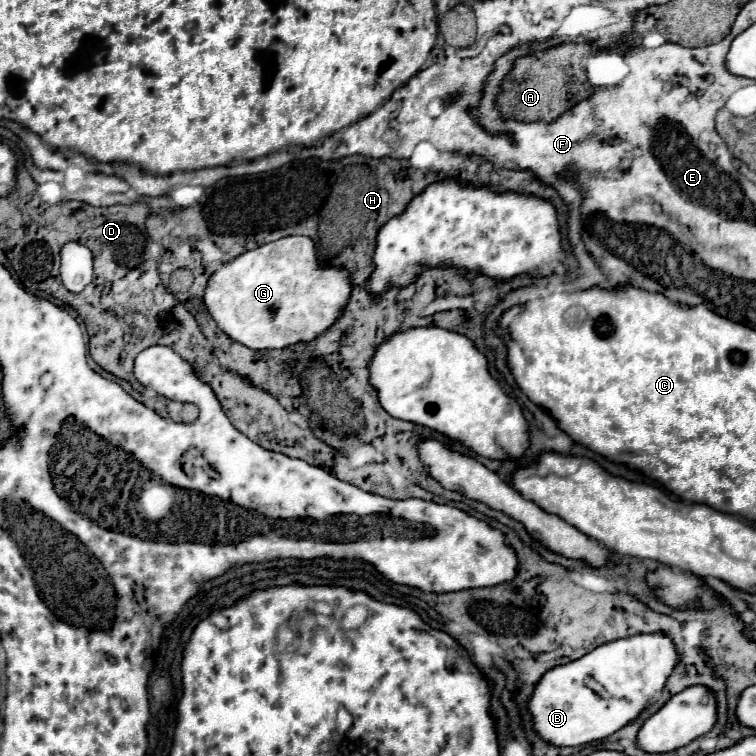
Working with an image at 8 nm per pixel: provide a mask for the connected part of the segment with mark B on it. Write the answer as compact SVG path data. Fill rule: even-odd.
M664 632L636 634L624 640L602 644L596 650L582 656L580 660L568 662L564 666L556 666L542 676L528 704L534 720L534 728L546 742L554 746L582 746L592 740L602 740L640 716L640 712L646 708L646 702L650 702L658 692L664 690L664 684L668 682L668 676L672 674L672 668L676 668L678 662L680 662L680 652L674 640ZM588 676L592 676L602 688L610 688L610 690L598 692L594 688L588 688L584 684L584 678Z

